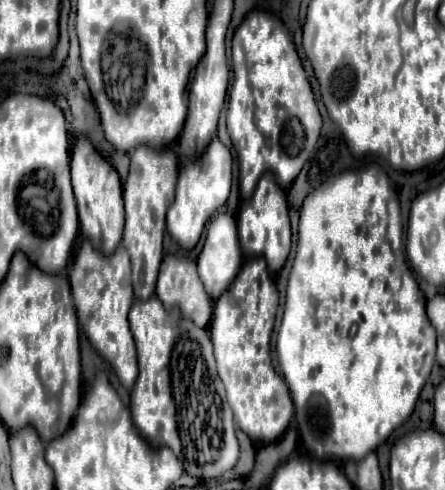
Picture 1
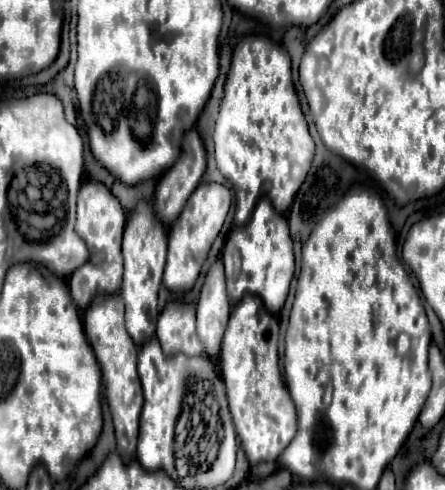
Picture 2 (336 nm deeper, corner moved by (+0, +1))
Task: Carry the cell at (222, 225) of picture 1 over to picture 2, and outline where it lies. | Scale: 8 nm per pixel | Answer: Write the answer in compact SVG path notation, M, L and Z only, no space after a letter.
M216 259L204 279L198 297L198 337L210 357L220 353L222 335L230 317L230 299L224 287L224 267Z

